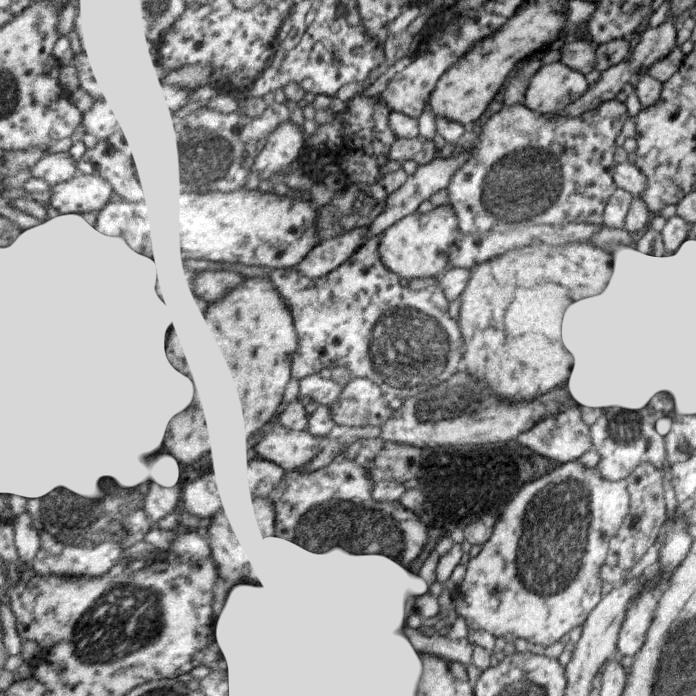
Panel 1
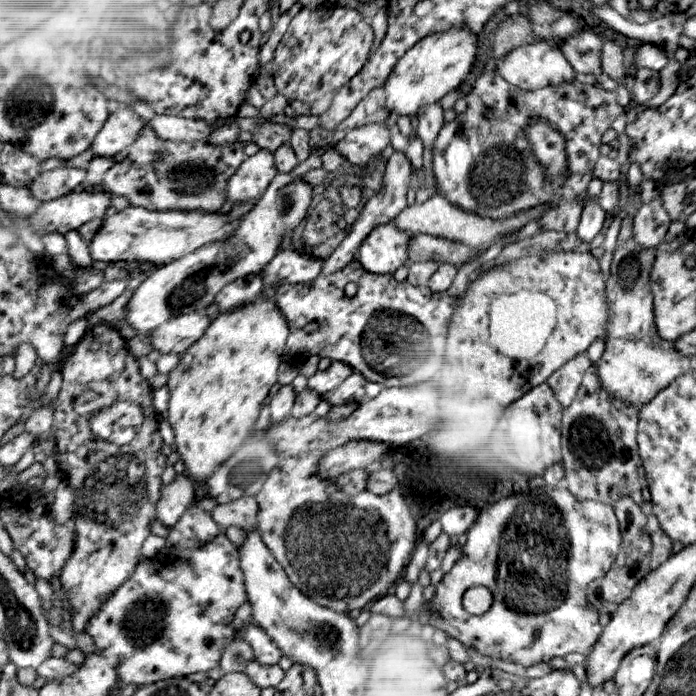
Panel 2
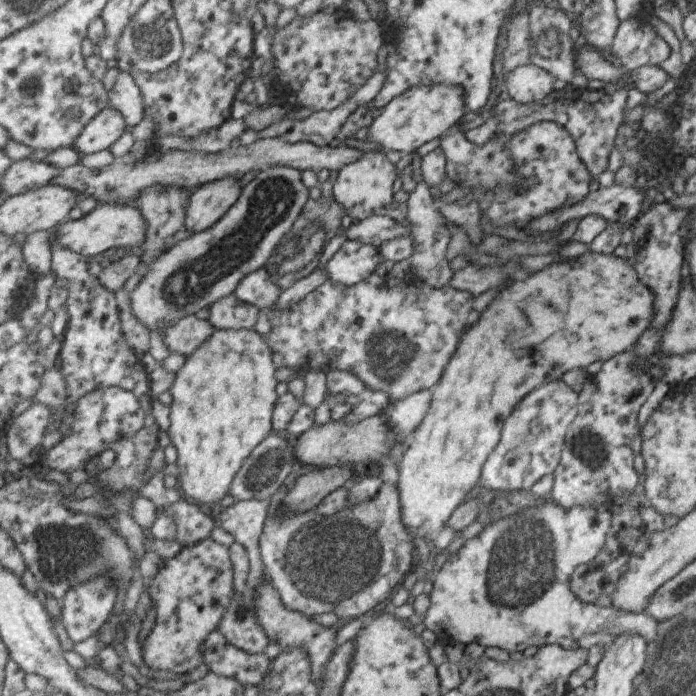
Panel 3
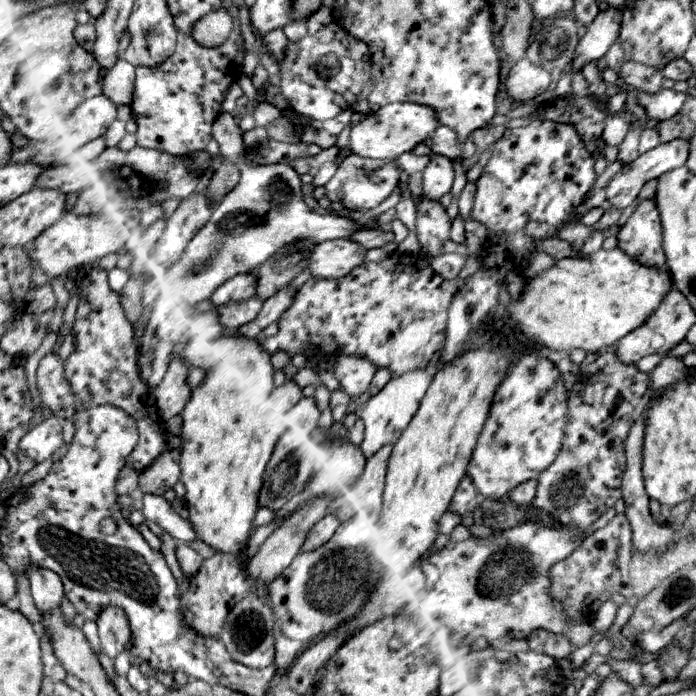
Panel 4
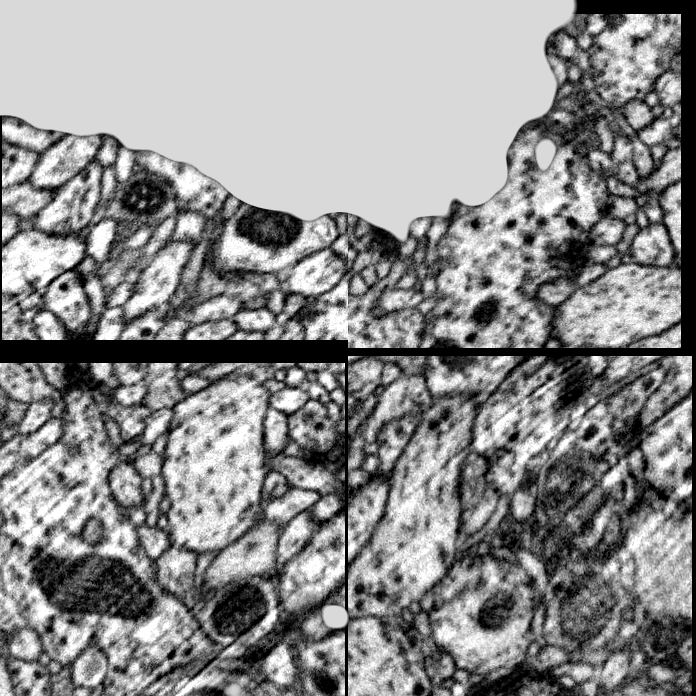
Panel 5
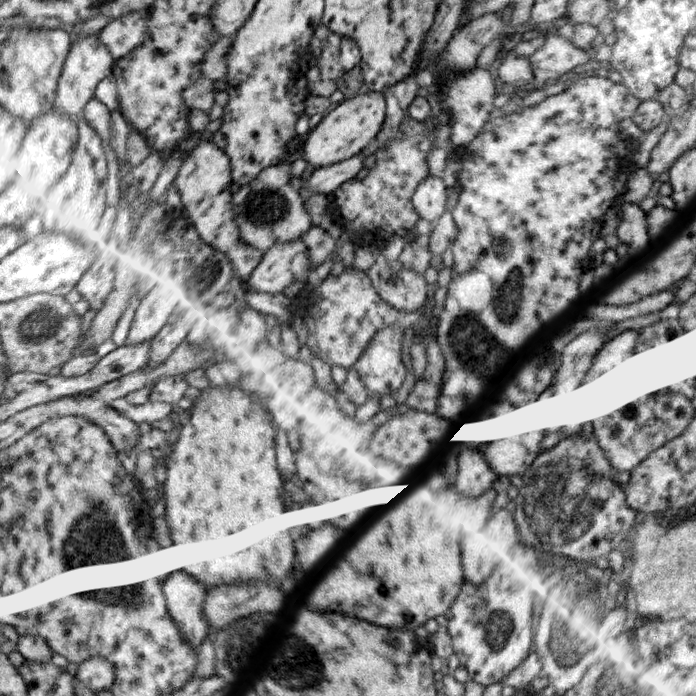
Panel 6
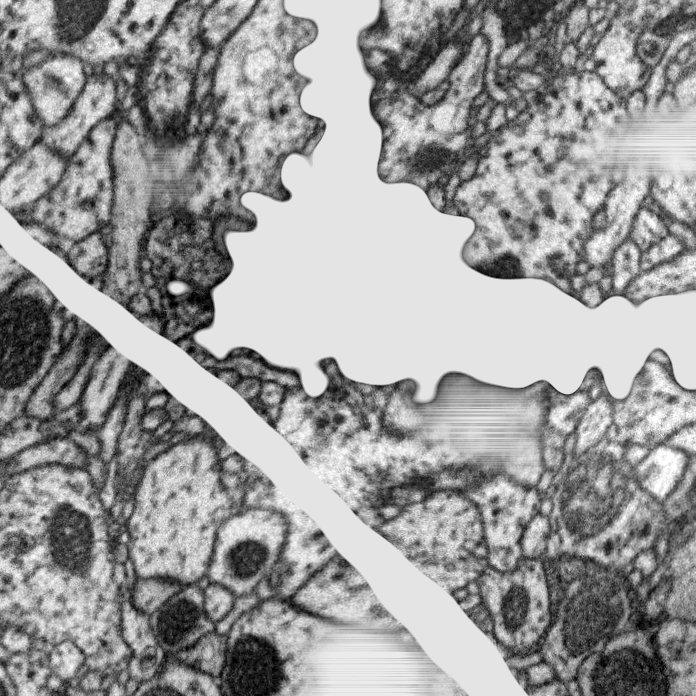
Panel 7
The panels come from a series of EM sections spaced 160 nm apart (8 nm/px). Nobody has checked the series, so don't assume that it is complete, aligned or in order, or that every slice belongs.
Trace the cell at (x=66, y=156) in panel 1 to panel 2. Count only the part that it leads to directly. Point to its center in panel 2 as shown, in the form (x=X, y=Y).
(x=54, y=186)

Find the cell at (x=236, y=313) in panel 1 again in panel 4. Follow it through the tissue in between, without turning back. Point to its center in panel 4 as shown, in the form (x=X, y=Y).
(x=233, y=425)

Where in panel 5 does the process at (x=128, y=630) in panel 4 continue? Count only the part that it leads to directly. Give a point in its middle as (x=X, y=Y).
(x=90, y=670)

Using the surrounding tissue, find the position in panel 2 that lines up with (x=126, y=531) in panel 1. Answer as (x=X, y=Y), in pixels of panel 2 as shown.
(x=151, y=523)

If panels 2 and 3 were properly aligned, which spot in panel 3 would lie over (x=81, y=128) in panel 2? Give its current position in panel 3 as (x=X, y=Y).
(x=78, y=116)

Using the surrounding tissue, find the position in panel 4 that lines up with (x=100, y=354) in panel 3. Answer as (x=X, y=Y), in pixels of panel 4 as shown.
(x=103, y=372)

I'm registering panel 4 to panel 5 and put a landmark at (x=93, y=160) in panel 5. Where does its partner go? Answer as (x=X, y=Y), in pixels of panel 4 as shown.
(x=93, y=137)

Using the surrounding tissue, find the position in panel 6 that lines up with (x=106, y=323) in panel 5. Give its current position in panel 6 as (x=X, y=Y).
(x=132, y=321)

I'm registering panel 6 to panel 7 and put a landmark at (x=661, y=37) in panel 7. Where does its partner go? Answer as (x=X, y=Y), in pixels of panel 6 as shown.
(x=685, y=39)

